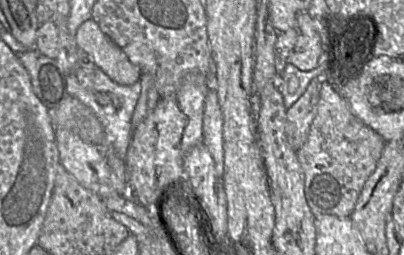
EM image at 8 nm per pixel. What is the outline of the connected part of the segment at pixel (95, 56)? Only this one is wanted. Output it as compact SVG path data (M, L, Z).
M89 19L82 23L74 37L78 48L86 52L114 82L131 85L140 79L141 70L94 20Z

